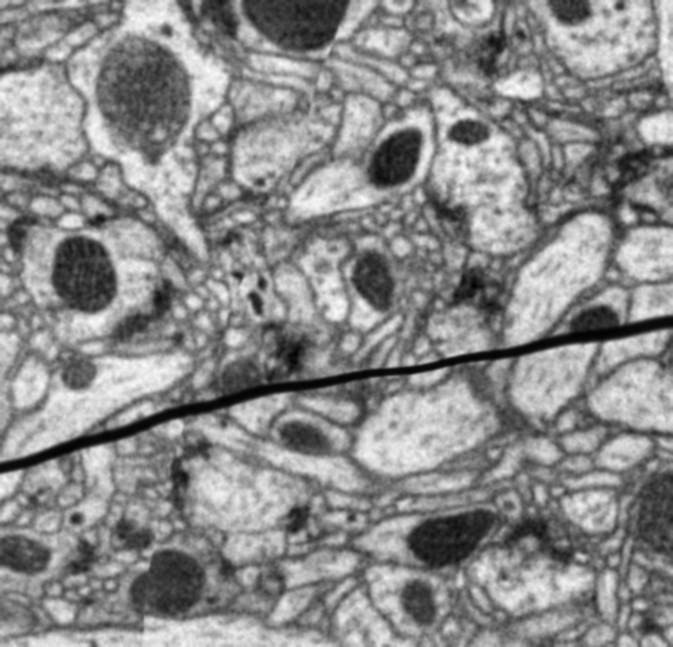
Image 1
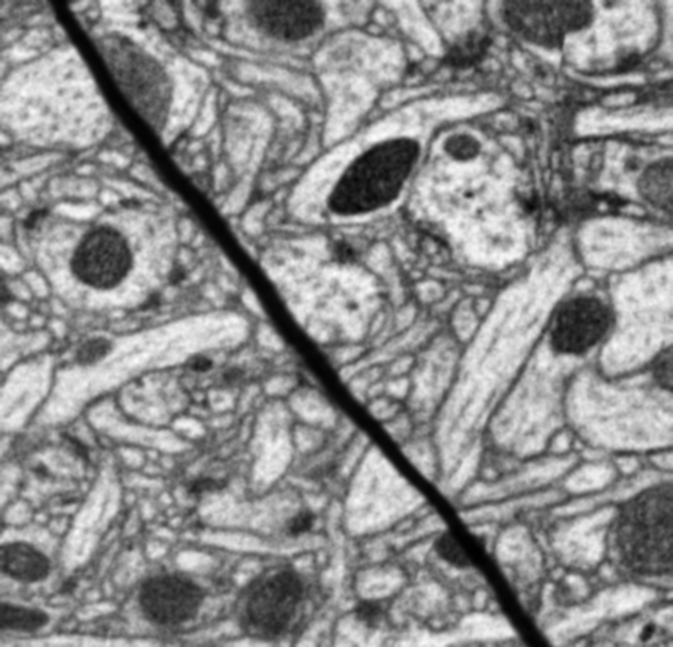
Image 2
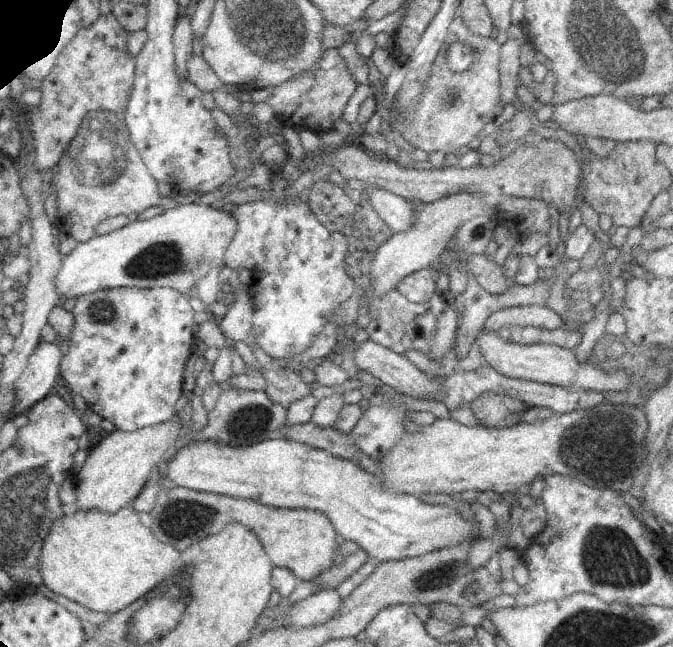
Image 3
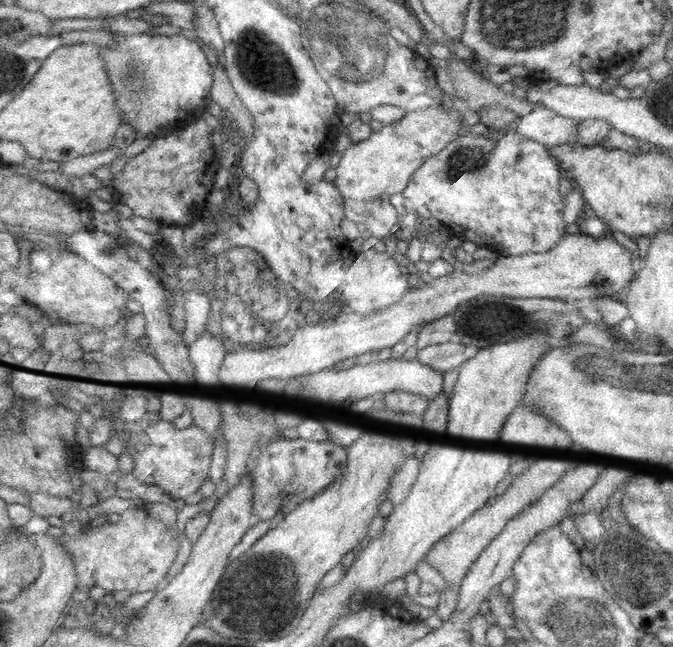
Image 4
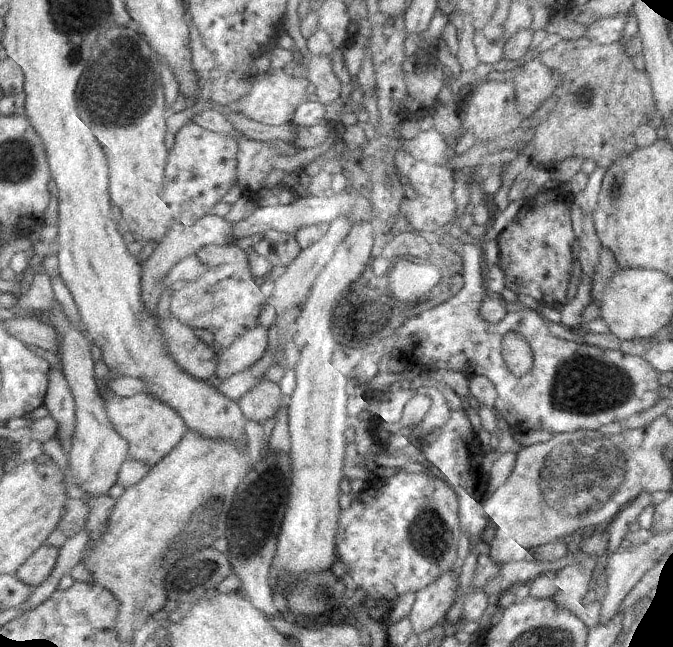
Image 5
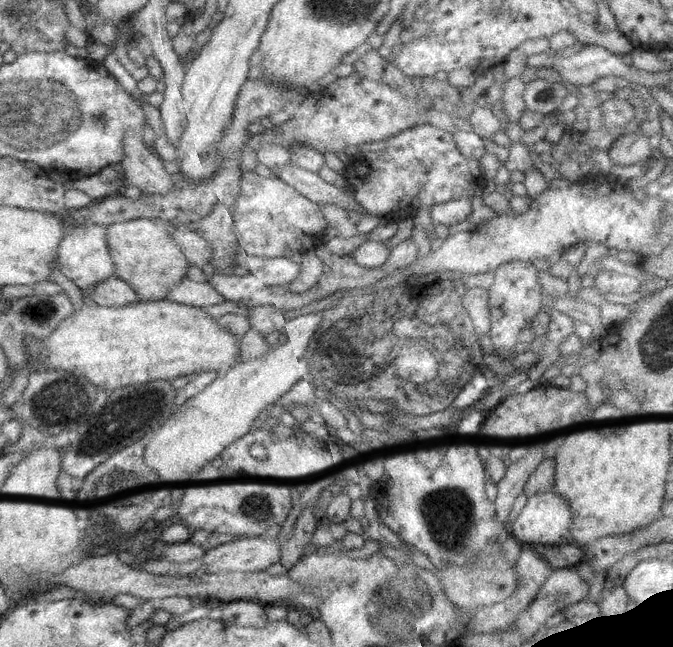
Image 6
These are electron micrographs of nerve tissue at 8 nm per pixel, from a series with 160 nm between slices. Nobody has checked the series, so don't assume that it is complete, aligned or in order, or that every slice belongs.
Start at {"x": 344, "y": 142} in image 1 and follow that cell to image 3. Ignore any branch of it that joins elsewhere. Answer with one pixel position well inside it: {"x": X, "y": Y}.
{"x": 99, "y": 174}

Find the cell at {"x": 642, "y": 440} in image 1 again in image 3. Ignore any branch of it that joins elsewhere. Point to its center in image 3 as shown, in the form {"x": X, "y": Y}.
{"x": 321, "y": 606}

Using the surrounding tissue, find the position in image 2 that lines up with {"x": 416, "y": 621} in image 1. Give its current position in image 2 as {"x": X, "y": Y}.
{"x": 433, "y": 621}

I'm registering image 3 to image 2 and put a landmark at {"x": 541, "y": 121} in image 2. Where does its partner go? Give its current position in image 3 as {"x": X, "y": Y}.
{"x": 33, "y": 350}

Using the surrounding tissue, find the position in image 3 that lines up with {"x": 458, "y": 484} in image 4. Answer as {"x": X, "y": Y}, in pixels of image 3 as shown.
{"x": 415, "y": 531}

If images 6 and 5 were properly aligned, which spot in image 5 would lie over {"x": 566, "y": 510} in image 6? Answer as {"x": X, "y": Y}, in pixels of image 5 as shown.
{"x": 646, "y": 297}

